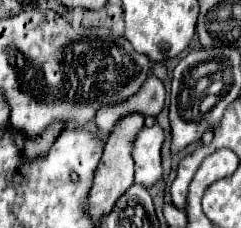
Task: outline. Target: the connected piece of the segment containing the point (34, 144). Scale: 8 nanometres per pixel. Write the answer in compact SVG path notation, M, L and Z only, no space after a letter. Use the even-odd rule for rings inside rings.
M56 121L51 124L41 136L35 139L29 139L23 136L25 145L23 150L24 157L30 161L36 157L45 155L55 141L55 138L65 126L66 124L63 121Z

